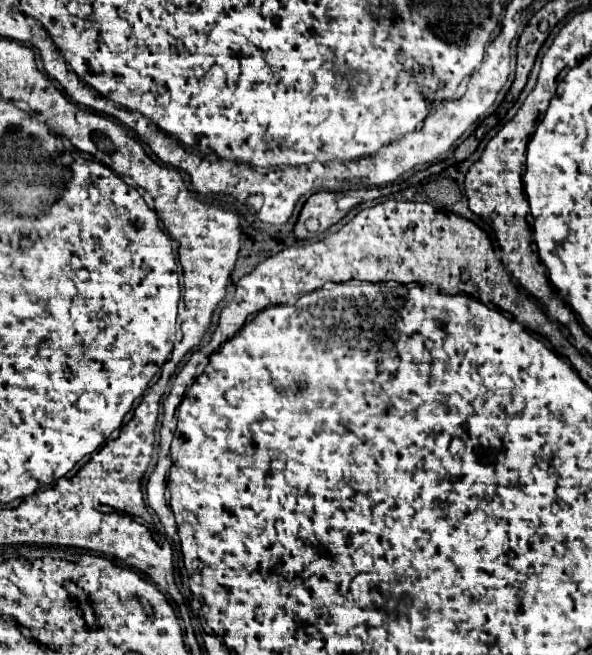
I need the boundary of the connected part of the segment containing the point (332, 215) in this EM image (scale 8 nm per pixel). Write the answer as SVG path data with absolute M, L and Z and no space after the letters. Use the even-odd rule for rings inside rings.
M314 193L308 197L294 225L296 239L318 237L330 225L338 223L344 217L344 211L338 207L340 199L342 193Z

